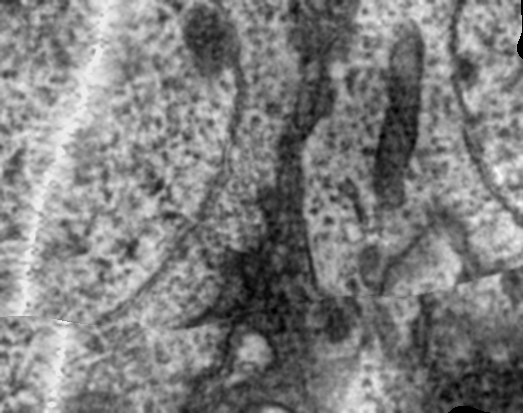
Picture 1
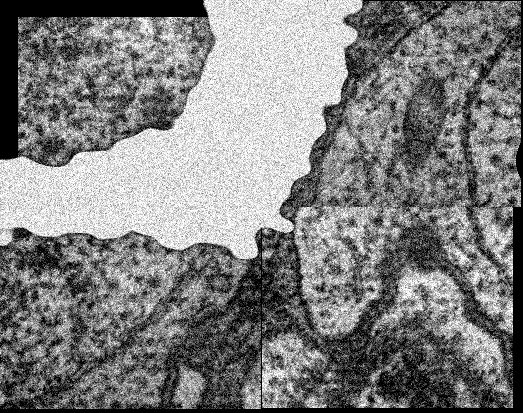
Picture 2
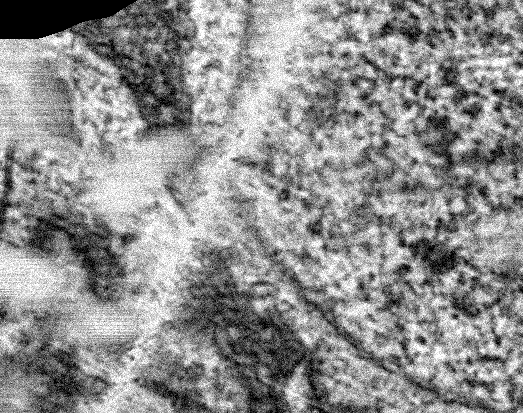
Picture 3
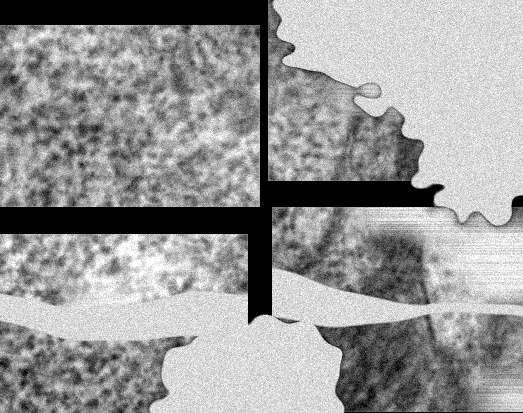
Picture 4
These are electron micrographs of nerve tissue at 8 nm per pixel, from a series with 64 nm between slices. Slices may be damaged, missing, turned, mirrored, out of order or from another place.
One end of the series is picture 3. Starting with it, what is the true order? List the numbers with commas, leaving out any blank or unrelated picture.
3, 2, 4, 1

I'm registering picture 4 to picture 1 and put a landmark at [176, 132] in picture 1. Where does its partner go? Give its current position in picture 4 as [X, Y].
[298, 134]

